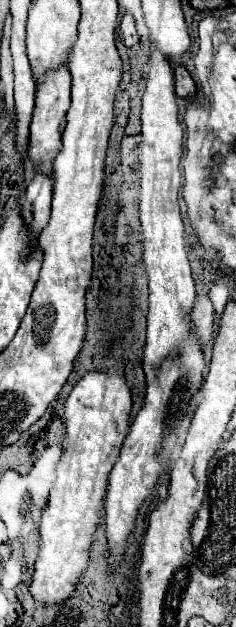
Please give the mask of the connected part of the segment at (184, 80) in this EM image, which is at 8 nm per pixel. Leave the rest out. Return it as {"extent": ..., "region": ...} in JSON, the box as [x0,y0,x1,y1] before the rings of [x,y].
{"extent":[174,64,196,96],"region":[[[174,64],[174,86],[176,86],[176,96],[194,96],[196,94],[192,76],[180,64]]]}

